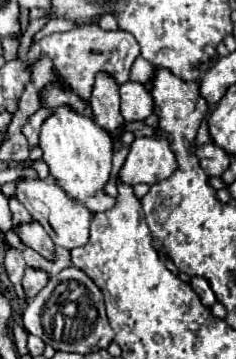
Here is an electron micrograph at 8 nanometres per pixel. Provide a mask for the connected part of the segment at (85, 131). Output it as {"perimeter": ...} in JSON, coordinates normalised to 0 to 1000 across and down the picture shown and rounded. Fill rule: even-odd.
{"perimeter":[[[242,298],[225,320],[182,343],[165,404],[182,415],[182,448],[208,460],[233,510],[326,565],[360,571],[386,593],[453,588],[487,571],[487,554],[445,538],[445,515],[470,487],[479,393],[386,326],[335,320],[292,298]]]}

